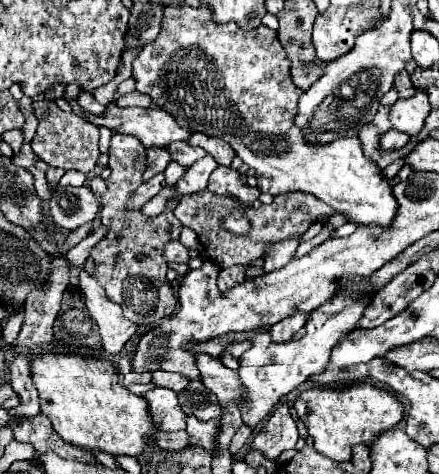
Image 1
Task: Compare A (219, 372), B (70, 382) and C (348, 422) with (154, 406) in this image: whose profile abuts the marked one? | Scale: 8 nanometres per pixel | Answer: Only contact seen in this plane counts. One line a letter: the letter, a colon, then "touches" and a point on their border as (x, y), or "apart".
A: apart
B: touches (148, 413)
C: apart

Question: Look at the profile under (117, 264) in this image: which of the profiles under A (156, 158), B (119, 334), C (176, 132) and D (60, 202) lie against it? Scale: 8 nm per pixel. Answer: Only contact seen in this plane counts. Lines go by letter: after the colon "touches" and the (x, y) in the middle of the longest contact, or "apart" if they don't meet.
A: touches (145, 165)
B: touches (110, 298)
C: touches (132, 136)
D: touches (99, 207)

